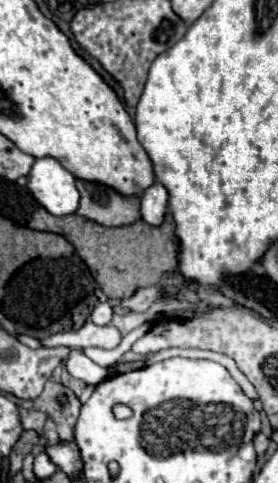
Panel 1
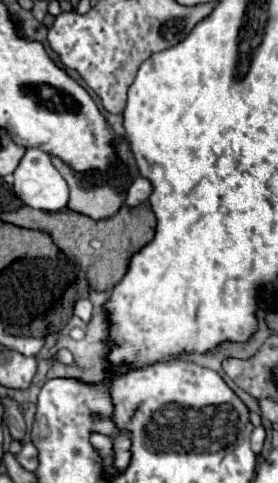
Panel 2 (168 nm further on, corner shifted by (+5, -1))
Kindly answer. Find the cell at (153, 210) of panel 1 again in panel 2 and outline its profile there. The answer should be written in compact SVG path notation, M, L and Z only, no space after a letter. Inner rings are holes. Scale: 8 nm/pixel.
M135 178L133 180L133 184L129 186L129 190L127 190L127 198L125 198L125 204L127 206L139 206L141 202L145 202L147 198L149 198L149 194L151 194L151 182L149 180L145 180L145 178Z

